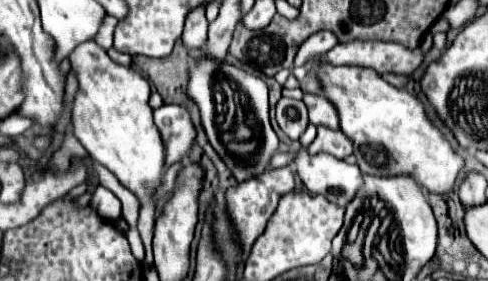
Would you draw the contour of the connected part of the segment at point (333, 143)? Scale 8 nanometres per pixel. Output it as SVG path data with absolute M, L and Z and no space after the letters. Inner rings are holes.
M323 125L317 127L316 138L308 147L309 154L325 152L333 154L333 156L337 156L341 160L347 158L353 151L351 140L341 130L334 131Z

